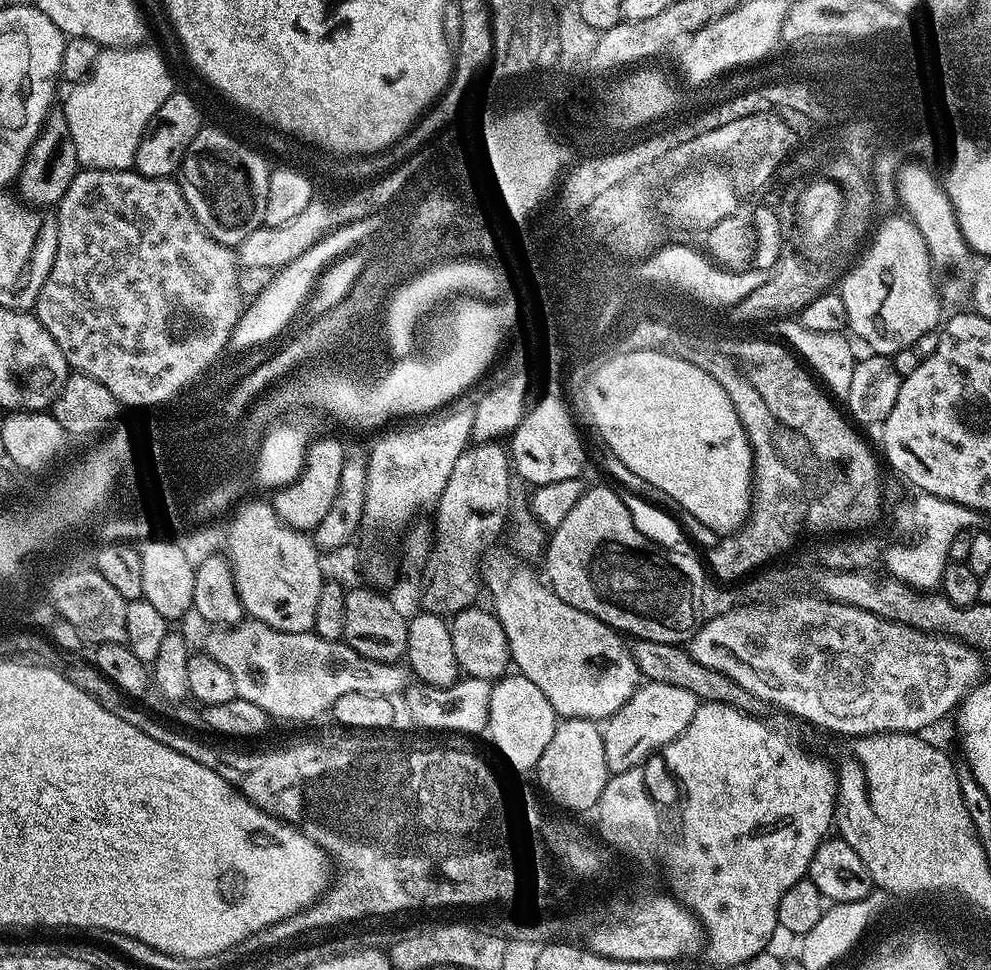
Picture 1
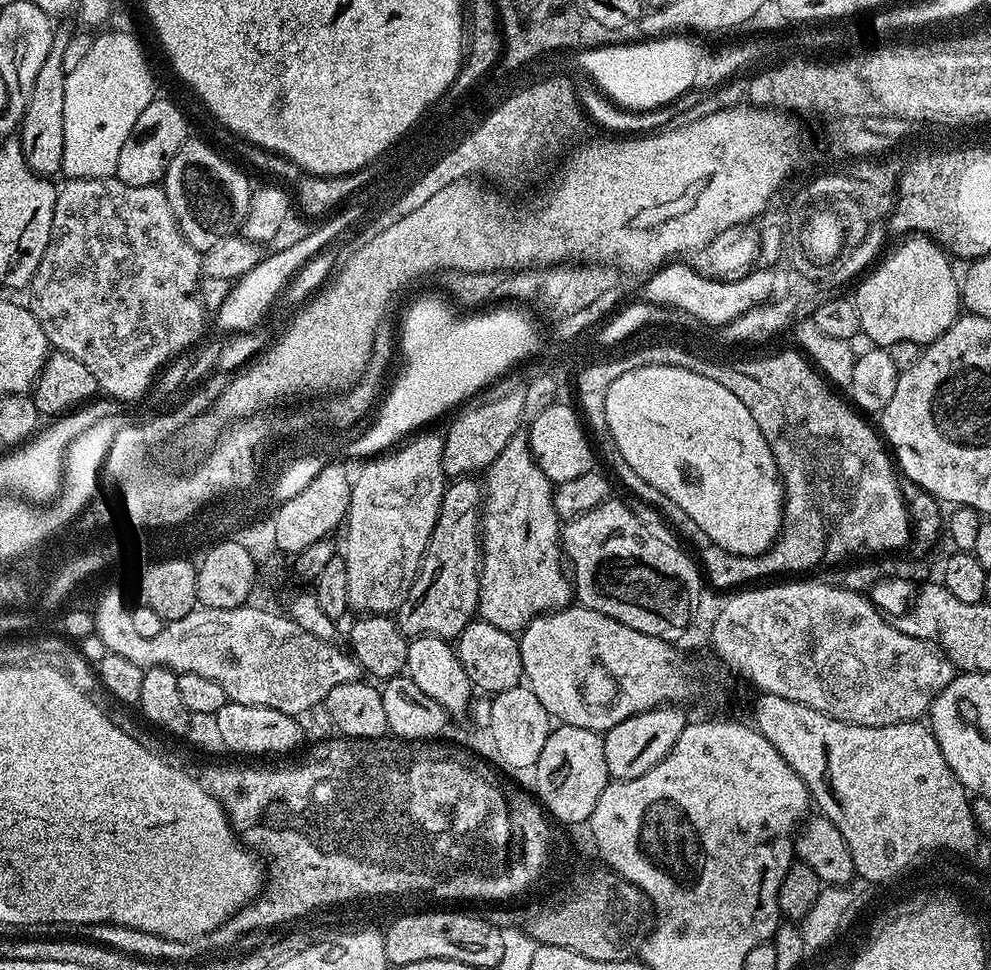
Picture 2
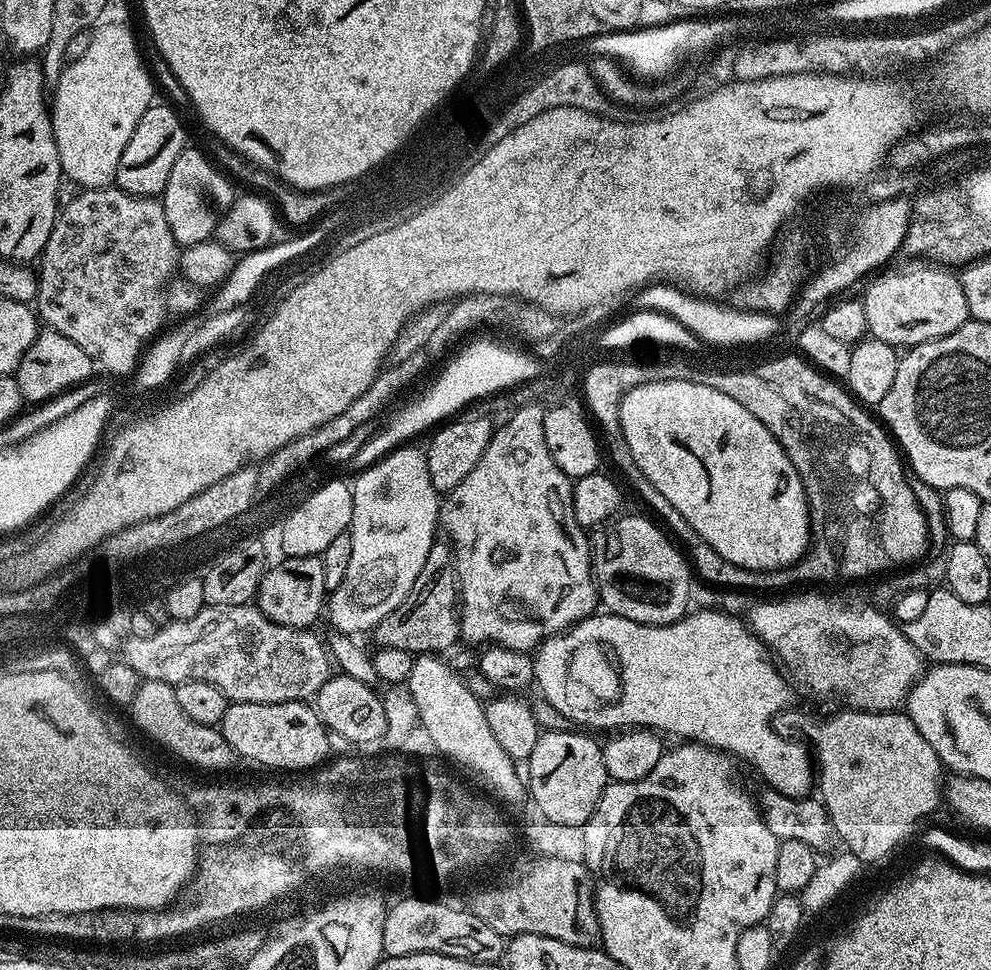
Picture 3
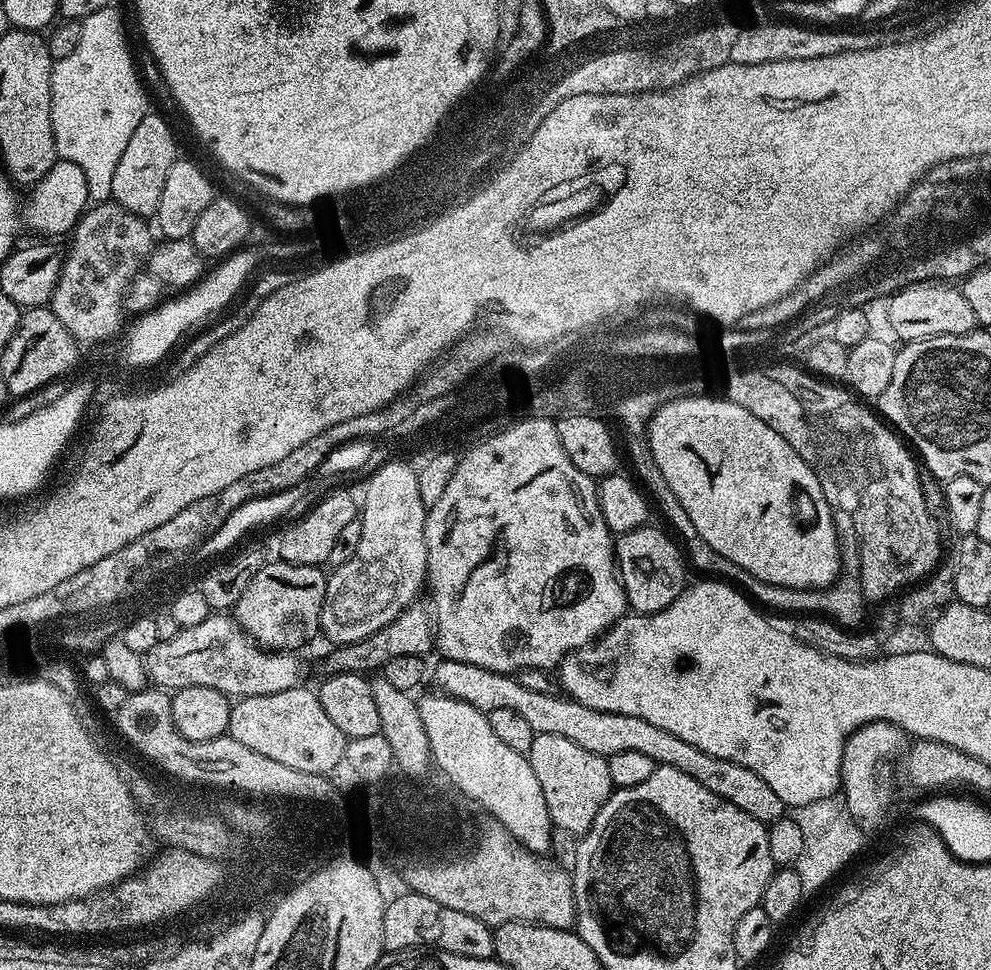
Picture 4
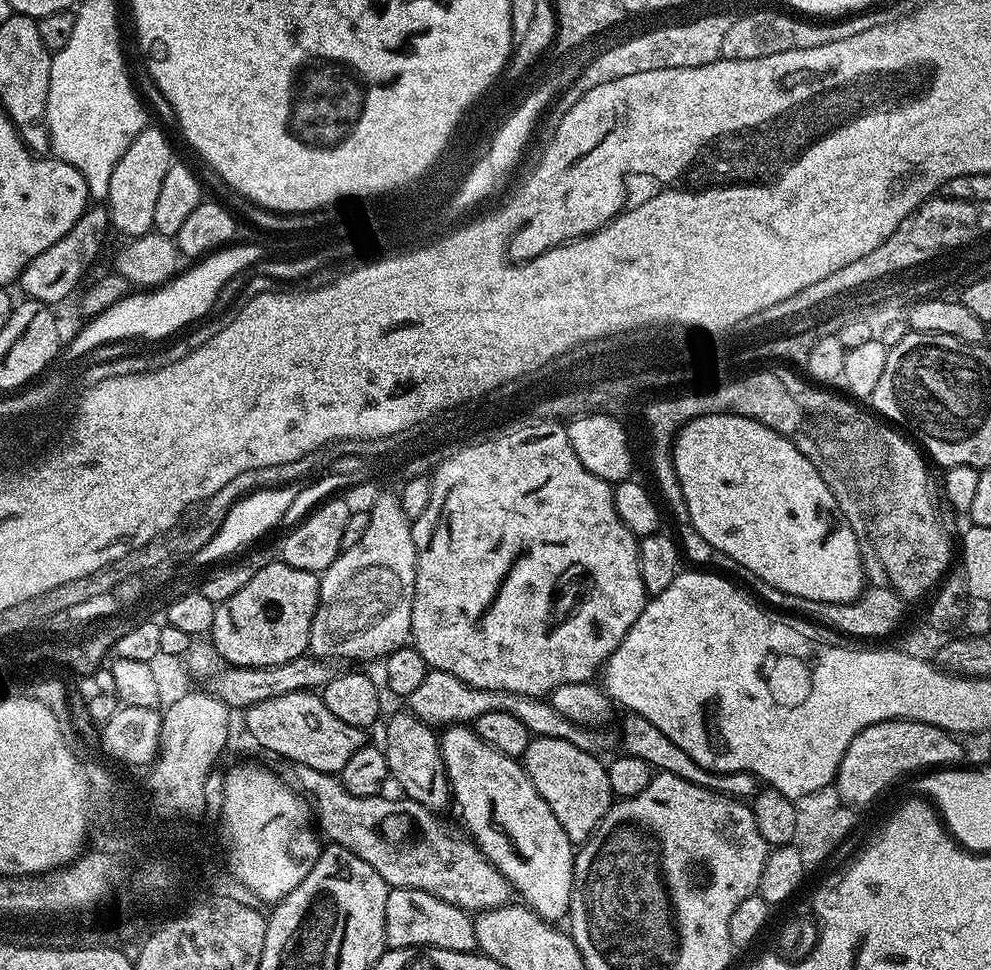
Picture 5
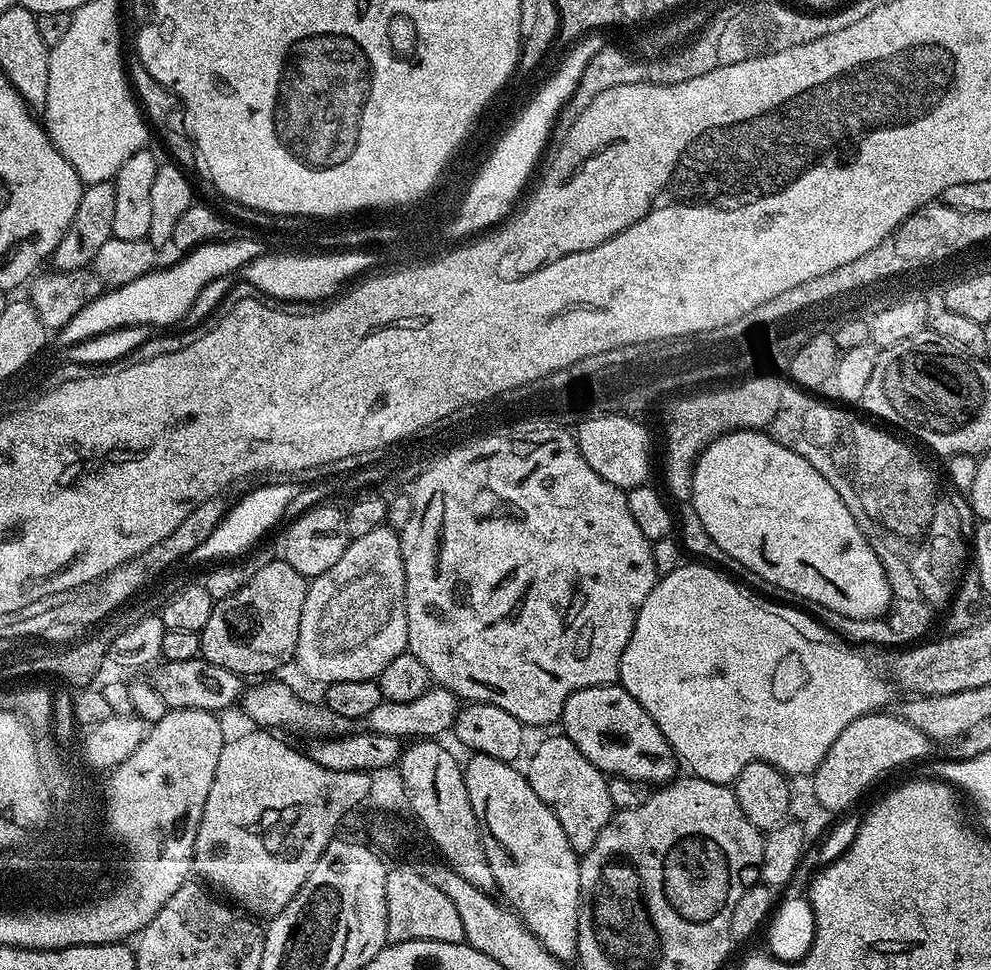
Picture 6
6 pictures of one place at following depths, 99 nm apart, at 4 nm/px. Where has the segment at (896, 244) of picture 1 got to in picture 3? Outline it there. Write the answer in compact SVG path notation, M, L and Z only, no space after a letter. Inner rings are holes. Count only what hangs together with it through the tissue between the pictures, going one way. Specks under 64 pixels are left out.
M940 266L912 268L909 272L896 272L893 276L884 276L876 280L862 293L866 322L869 333L884 343L893 346L911 346L927 340L937 340L962 326L970 319L966 306L966 294L962 294L959 275L955 271Z

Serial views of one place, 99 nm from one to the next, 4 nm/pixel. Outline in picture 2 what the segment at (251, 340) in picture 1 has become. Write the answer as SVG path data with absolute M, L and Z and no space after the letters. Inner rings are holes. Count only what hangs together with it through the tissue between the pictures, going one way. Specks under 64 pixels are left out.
M337 211L332 216L334 223L329 224L324 220L327 227L323 231L319 228L313 227L311 232L305 234L301 240L293 242L289 248L284 248L281 252L276 252L273 256L265 255L259 262L258 266L254 266L254 270L250 270L250 274L246 274L240 280L233 283L230 294L226 298L226 302L222 302L220 308L215 309L214 316L216 316L216 324L221 328L219 330L224 334L247 332L254 329L256 323L260 319L264 320L269 315L269 309L277 300L277 297L284 291L285 285L293 275L312 256L323 252L324 242L333 243L333 233L342 228L344 224L348 223L348 217Z

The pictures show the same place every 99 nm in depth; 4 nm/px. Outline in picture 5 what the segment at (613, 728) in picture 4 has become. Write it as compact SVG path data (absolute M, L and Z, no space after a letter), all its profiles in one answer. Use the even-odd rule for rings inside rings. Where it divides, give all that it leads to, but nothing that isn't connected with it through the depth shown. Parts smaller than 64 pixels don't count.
M437 668L429 670L422 686L416 687L407 696L406 708L422 723L429 726L437 726L436 724L440 724L439 726L472 726L478 718L482 718L482 714L505 712L514 714L514 718L518 718L518 722L522 722L522 726L526 726L526 730L533 737L562 738L578 746L578 750L604 754L607 748L612 748L616 744L615 738L610 733L604 732L608 730L601 730L599 727L587 724L576 724L570 718L558 714L558 710L554 710L554 706L547 699L538 696L523 696L513 692L499 692L493 688L470 686L462 682L462 678L454 678L454 674L446 674L446 670ZM631 714L625 715L625 717L620 724L619 751L623 755L642 758L642 762L646 762L656 772L669 772L678 778L686 778L686 782L694 782L694 786L702 786L711 792L721 792L723 796L732 796L741 802L751 801L756 796L758 781L752 773L706 770L702 766L698 766L698 762L694 762L694 758L690 758L690 754L686 754L686 750L674 746L674 742L670 742L670 738L666 738L666 734L662 734L662 730L658 730L658 726L654 726L654 722L646 722L646 718Z

